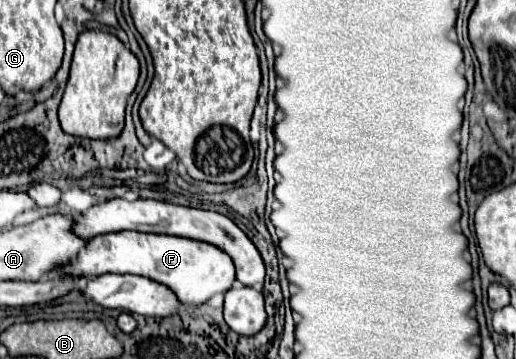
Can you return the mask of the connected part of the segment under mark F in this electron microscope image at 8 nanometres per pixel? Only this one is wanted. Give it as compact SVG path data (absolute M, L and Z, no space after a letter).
M132 230L92 238L80 250L78 258L70 260L70 262L62 262L62 266L58 266L58 270L52 270L50 274L46 274L46 278L48 276L50 278L52 276L94 278L94 276L102 276L102 274L136 274L136 276L150 278L150 280L160 282L166 288L170 288L176 294L176 298L180 298L182 304L204 304L210 296L214 296L218 292L226 292L234 284L234 264L228 258L228 254L224 254L220 248L210 246L206 242L196 242L196 240L190 240L190 238L164 236L164 234L142 234L142 232L132 232Z

